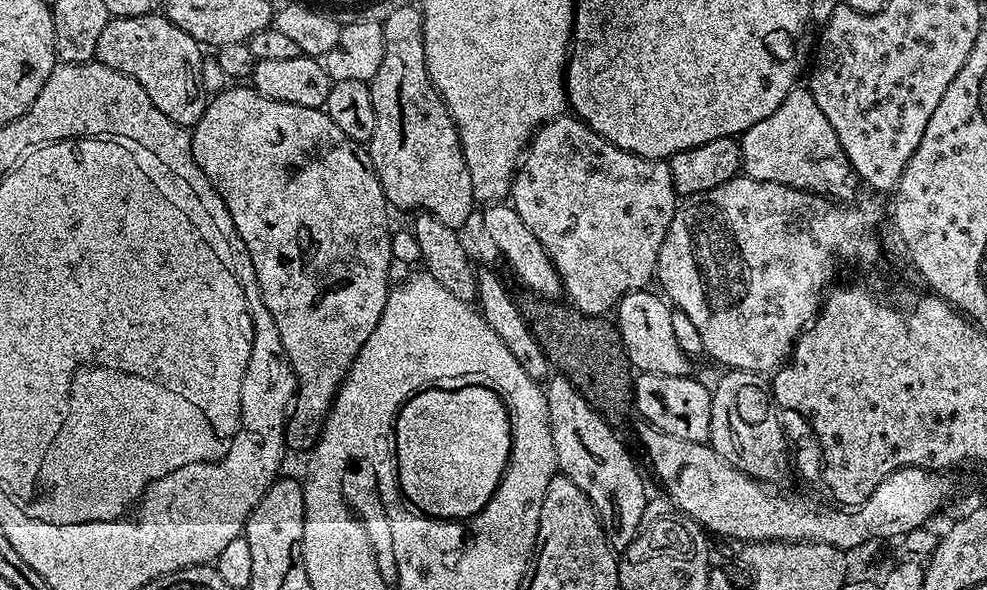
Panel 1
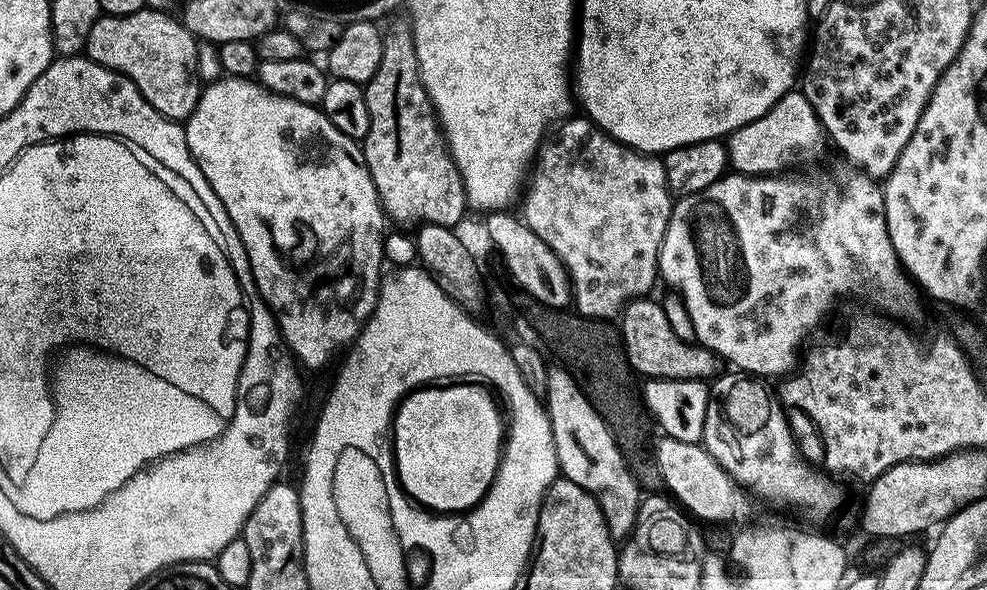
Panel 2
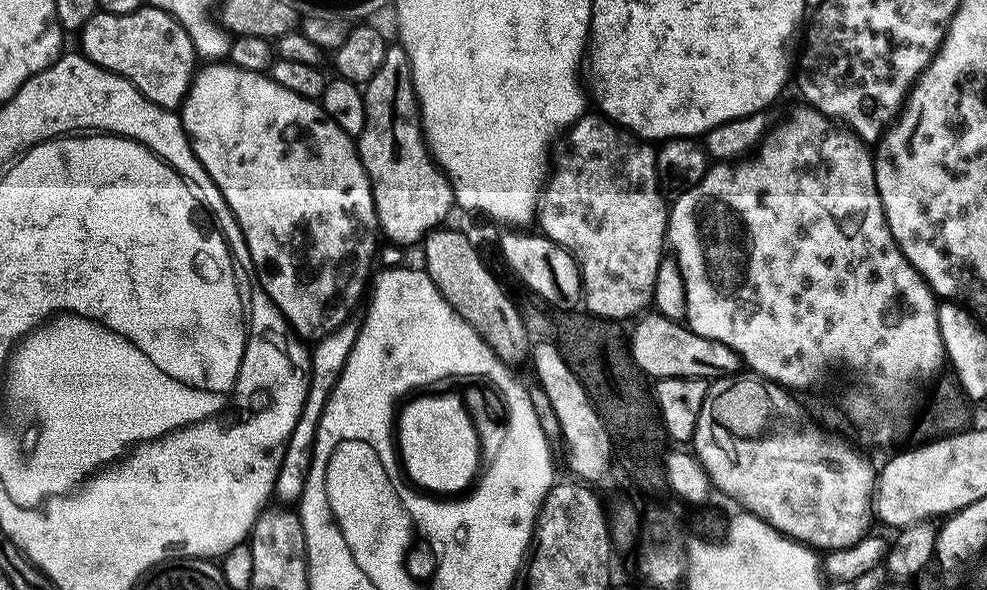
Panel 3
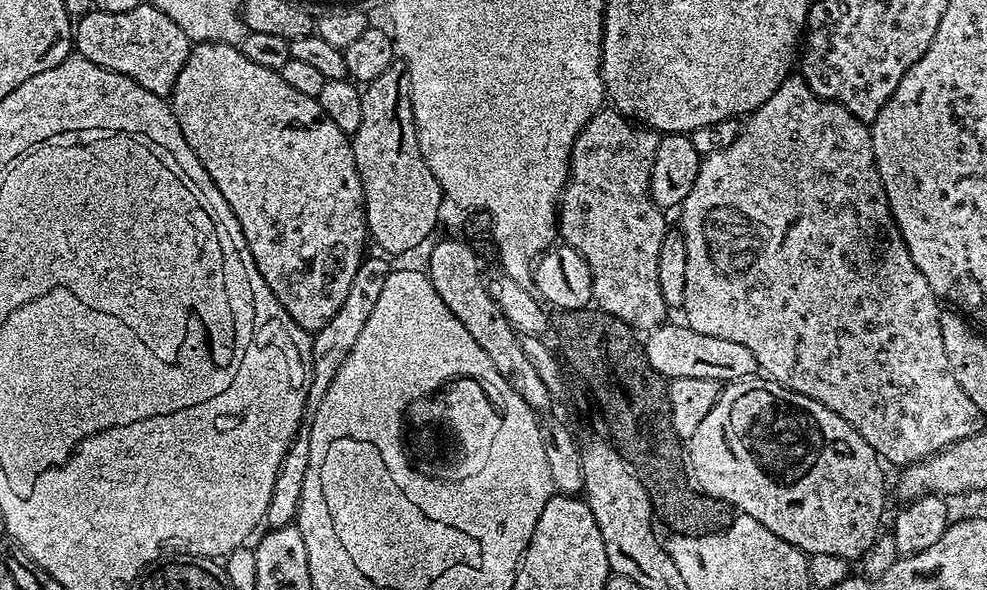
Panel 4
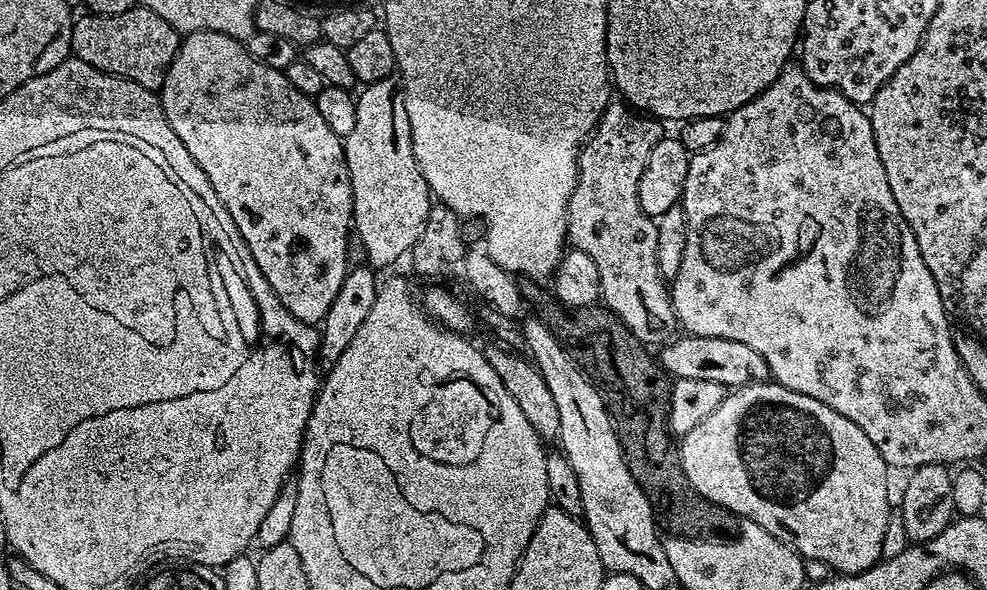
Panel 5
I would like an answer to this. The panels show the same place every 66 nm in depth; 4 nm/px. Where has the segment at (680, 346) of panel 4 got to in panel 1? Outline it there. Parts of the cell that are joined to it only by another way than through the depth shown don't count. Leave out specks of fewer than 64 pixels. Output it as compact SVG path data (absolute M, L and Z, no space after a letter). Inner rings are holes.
M652 290L627 292L614 309L614 323L620 329L629 365L637 373L687 376L693 371L693 361L680 349L678 340L674 338L674 326L670 322L673 309L657 296Z

